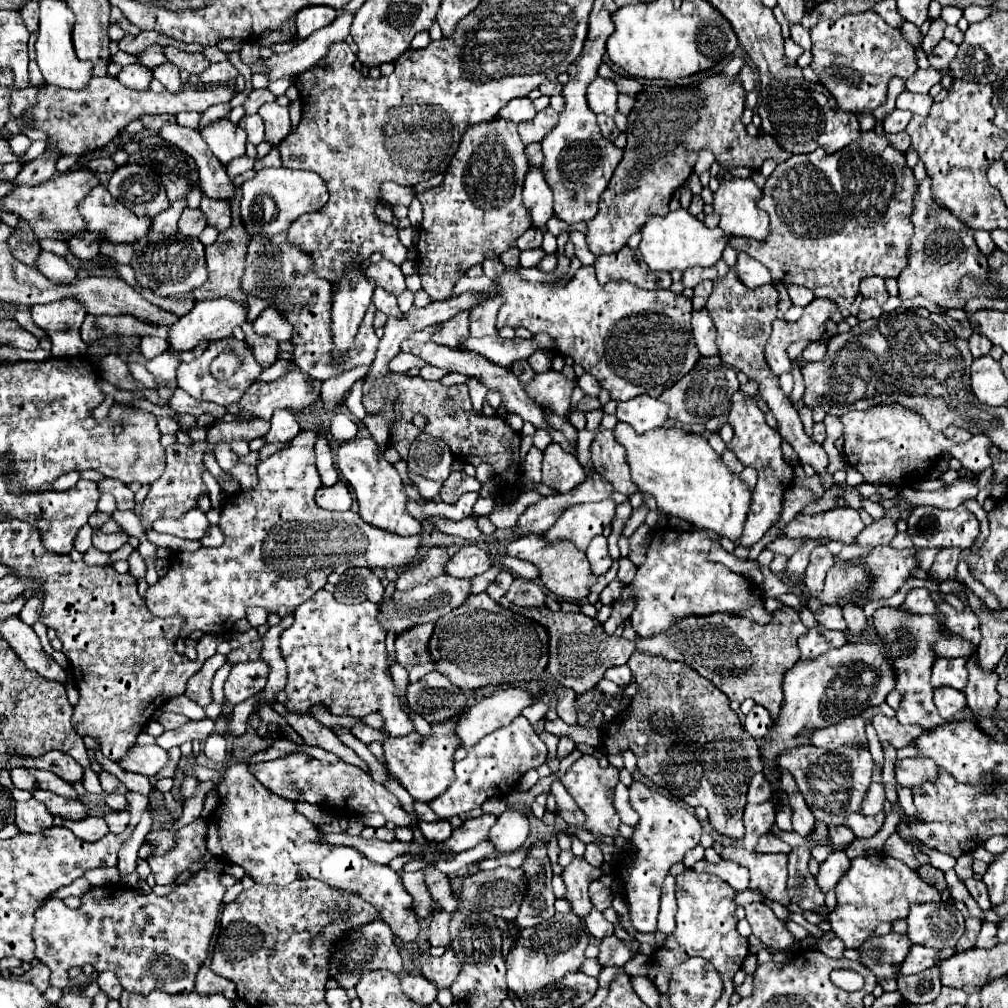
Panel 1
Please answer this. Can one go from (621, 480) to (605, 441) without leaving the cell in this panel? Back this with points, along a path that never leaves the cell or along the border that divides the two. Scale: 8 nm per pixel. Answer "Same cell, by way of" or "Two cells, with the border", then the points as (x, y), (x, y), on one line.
Same cell, by way of (614, 456)

